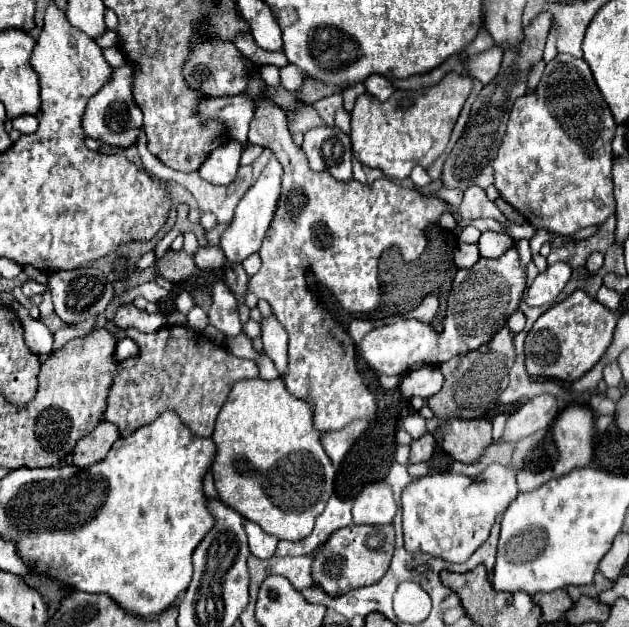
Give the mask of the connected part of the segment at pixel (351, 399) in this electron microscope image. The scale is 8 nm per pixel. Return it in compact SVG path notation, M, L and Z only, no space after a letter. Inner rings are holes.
M251 74L245 94L257 94L257 112L249 128L249 142L271 148L283 166L283 176L277 210L259 250L263 266L249 278L249 292L267 300L277 320L289 332L285 386L297 398L315 404L315 428L319 432L341 430L353 418L371 418L377 404L357 372L351 336L320 304L318 294L313 296L305 274L313 272L319 286L331 292L345 310L371 312L379 304L377 264L387 248L397 246L401 258L413 262L425 250L425 228L435 224L443 212L457 212L465 220L503 220L503 214L479 186L469 186L461 204L453 208L449 202L427 198L389 178L361 184L357 180L339 182L329 172L313 172L305 152L291 138L285 112L269 106L269 102L261 102L261 90L265 90L261 76Z

